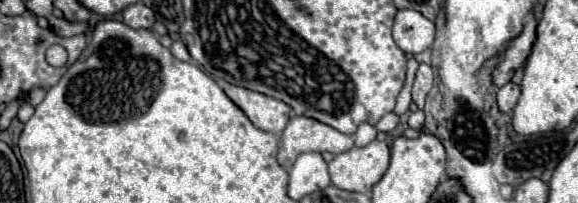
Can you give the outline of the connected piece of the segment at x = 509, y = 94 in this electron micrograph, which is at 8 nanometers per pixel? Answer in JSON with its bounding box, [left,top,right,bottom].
[498,84,520,112]

